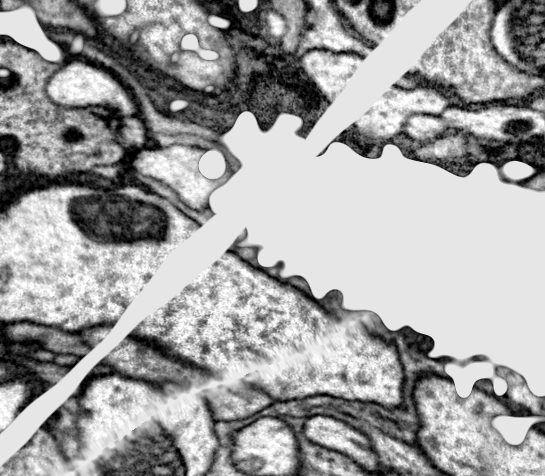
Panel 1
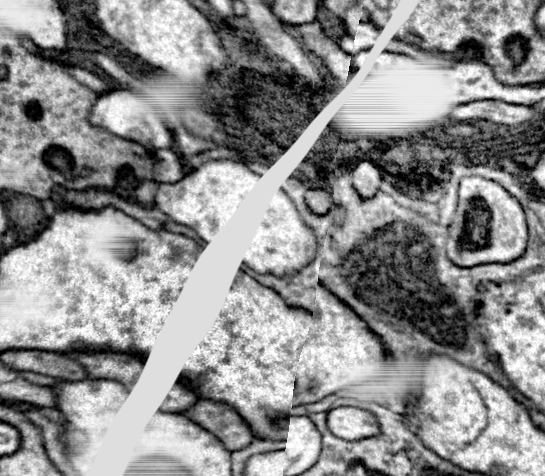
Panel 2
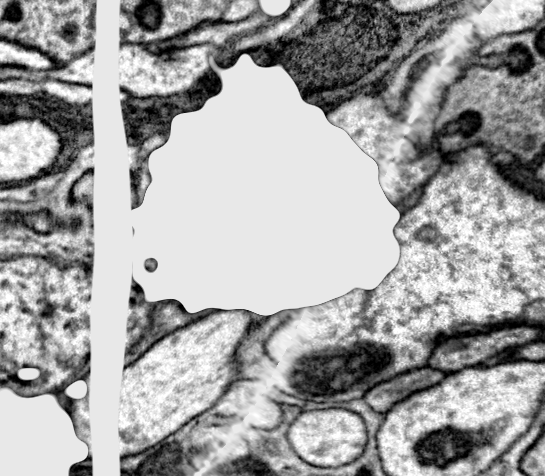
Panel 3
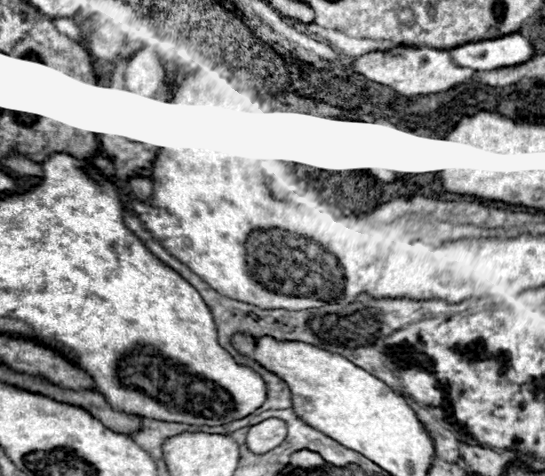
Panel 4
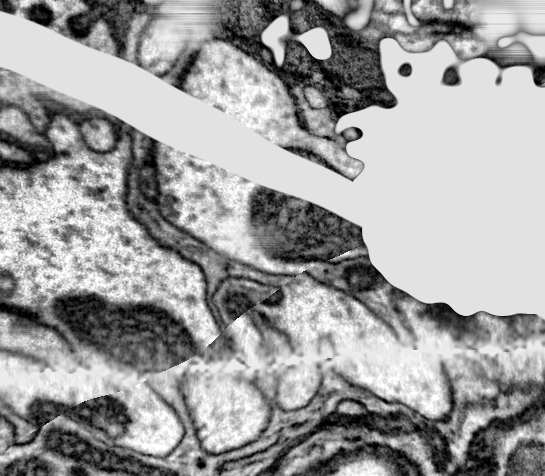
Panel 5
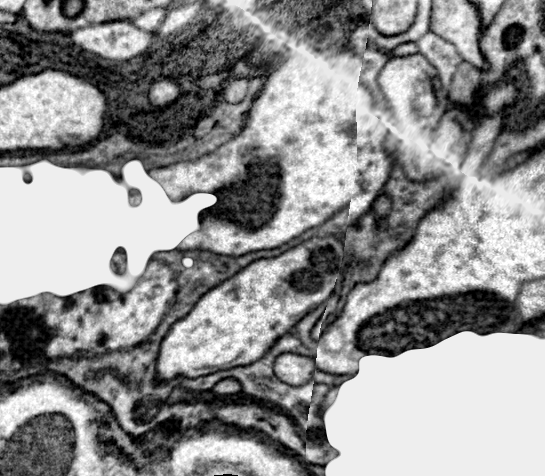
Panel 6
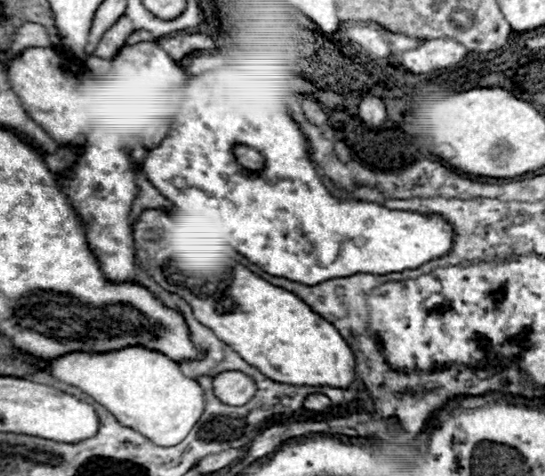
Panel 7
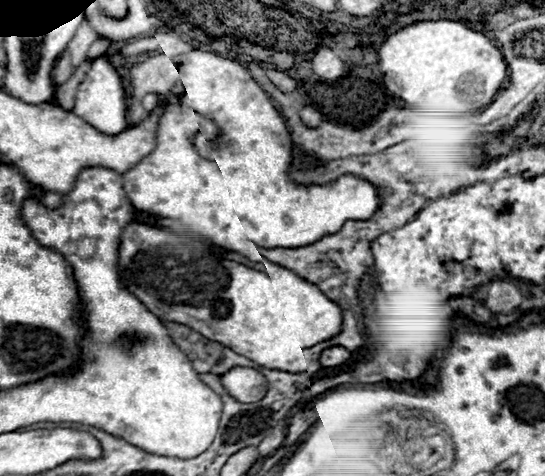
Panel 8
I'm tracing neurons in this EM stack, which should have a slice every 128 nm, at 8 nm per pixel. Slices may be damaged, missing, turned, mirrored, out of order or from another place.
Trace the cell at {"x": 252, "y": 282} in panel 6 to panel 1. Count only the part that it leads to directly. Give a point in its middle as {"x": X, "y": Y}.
{"x": 467, "y": 434}

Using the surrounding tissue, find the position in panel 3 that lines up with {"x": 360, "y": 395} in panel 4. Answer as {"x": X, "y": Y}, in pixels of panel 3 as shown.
{"x": 195, "y": 351}

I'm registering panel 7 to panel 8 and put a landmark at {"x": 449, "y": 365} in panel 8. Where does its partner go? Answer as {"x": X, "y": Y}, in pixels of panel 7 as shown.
{"x": 429, "y": 420}

